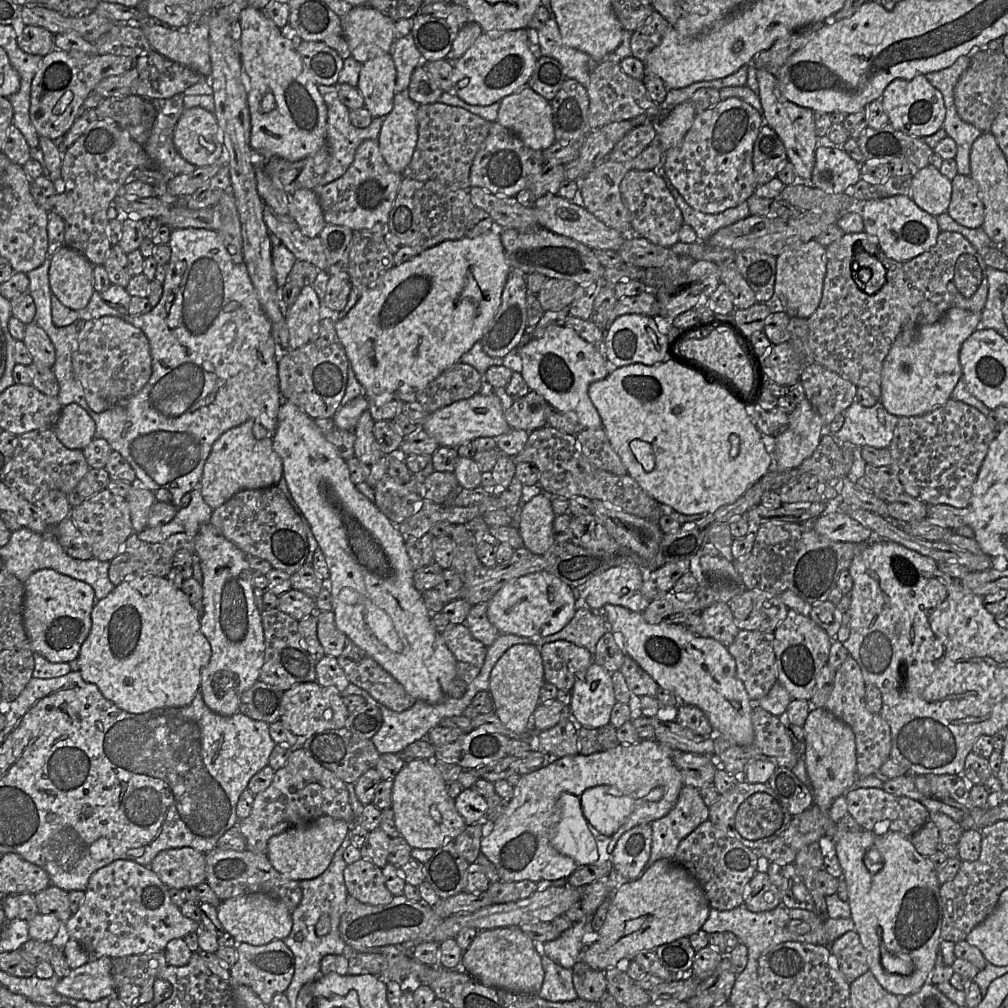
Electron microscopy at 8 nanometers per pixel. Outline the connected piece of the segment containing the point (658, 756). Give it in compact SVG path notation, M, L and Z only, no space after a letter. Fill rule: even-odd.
M641 740L590 755L564 756L544 768L520 776L504 815L482 838L480 852L495 866L504 882L529 880L539 883L567 879L579 865L552 846L555 828L561 818L561 794L569 792L580 796L589 825L610 839L607 850L611 855L625 832L664 817L675 805L684 784L673 761L673 753L669 746Z

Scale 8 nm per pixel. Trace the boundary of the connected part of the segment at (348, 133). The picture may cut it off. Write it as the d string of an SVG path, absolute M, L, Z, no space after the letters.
M318 85L327 110L327 137L326 144L329 148L330 161L328 168L319 182L317 188L327 185L340 178L350 167L358 146L365 140L377 140L385 117L373 117L370 125L359 129L354 127L349 118L349 109L342 104L338 97L336 86Z

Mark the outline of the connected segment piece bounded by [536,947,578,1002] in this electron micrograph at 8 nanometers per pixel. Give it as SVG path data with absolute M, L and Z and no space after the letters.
M540 949L544 980L538 997L551 1002L569 1002L578 998L573 985L572 971L564 969L549 959Z

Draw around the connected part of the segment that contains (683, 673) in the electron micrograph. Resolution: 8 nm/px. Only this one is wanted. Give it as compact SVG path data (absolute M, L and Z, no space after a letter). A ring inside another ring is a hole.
M608 604L602 608L601 614L619 646L624 647L624 653L646 671L661 688L675 693L680 702L696 706L705 712L715 734L723 735L738 745L746 746L753 743L752 711L754 706L759 706L759 703L752 702L743 682L737 677L735 659L729 653L727 646L715 639L693 634L680 624L649 624L642 613L626 607Z

